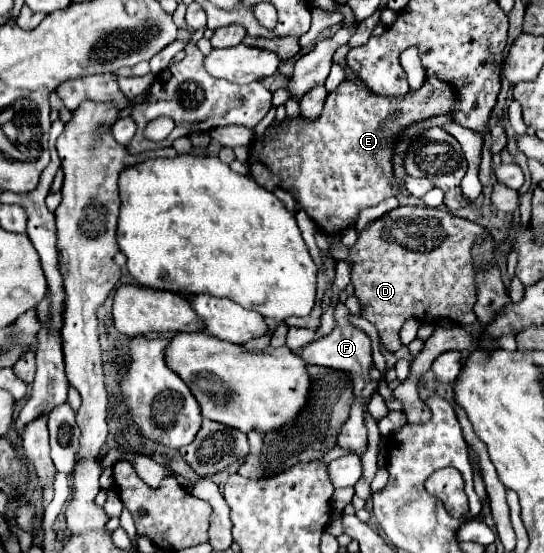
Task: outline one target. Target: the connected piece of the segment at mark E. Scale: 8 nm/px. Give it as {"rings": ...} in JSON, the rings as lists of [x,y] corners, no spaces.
{"rings":[[[437,75],[425,77],[421,89],[409,91],[403,97],[383,97],[365,89],[357,81],[345,79],[333,93],[327,95],[323,113],[317,119],[285,119],[279,127],[269,125],[265,135],[255,137],[247,161],[249,175],[265,189],[287,189],[307,211],[321,233],[341,235],[345,229],[355,225],[363,209],[377,205],[389,197],[401,197],[401,187],[395,185],[393,175],[393,153],[401,131],[419,121],[451,113],[457,101],[459,99],[455,85],[439,79]]]}

